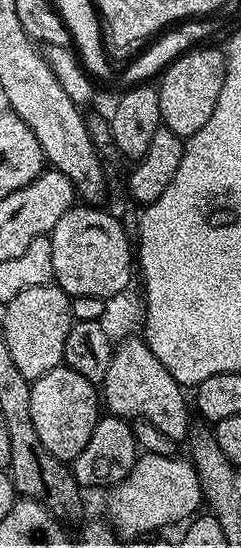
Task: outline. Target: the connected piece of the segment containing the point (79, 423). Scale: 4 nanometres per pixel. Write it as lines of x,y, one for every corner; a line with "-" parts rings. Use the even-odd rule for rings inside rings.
64,363
48,371
48,375
40,375
40,379
33,381
30,387
30,418
36,427
36,435
40,435
40,443
44,443
44,447
48,447
56,459
67,463
73,463
87,446
100,418
98,405
100,409
100,393
95,382
84,379
84,375
76,375
76,371

